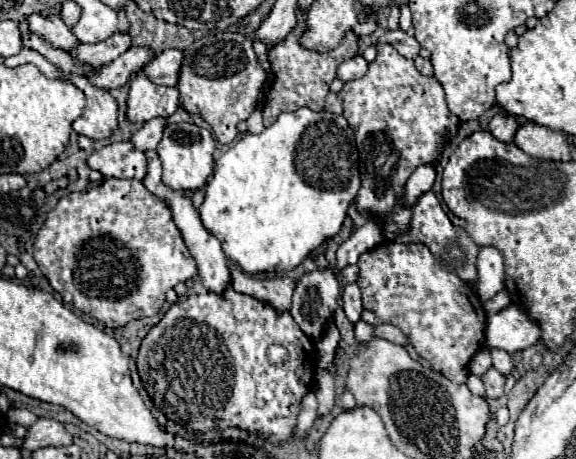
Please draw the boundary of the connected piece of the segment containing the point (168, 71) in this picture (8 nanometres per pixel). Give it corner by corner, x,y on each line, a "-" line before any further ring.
167,49
161,51
149,61
149,65
143,69
143,73
157,85
177,85
177,77
181,71
181,61
183,61
183,51
179,49

